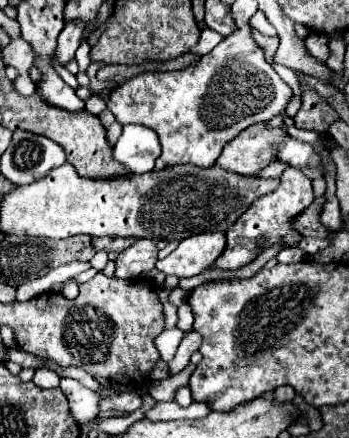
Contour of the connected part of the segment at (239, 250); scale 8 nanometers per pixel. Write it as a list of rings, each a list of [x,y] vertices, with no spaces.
[[[287,169],[281,175],[279,189],[275,189],[269,195],[259,197],[235,221],[235,225],[231,225],[231,229],[225,233],[227,235],[227,249],[223,251],[223,257],[219,257],[219,261],[215,261],[215,265],[211,265],[211,267],[221,269],[221,271],[239,269],[241,265],[247,265],[253,259],[253,253],[261,253],[265,247],[269,247],[281,239],[285,241],[287,247],[291,247],[293,243],[299,241],[299,233],[295,233],[291,229],[291,219],[295,215],[299,215],[303,209],[307,209],[311,205],[311,201],[315,201],[315,197],[313,197],[309,179],[299,169]]]

